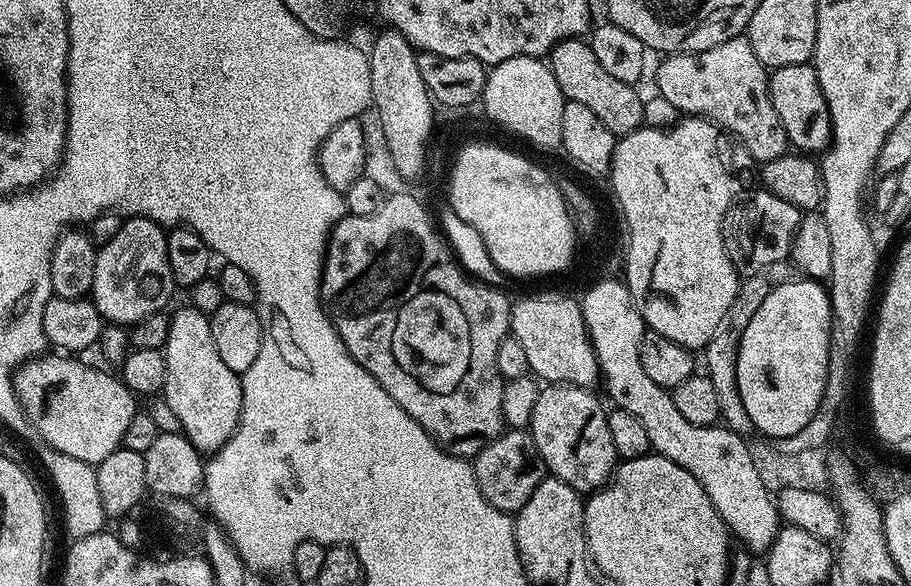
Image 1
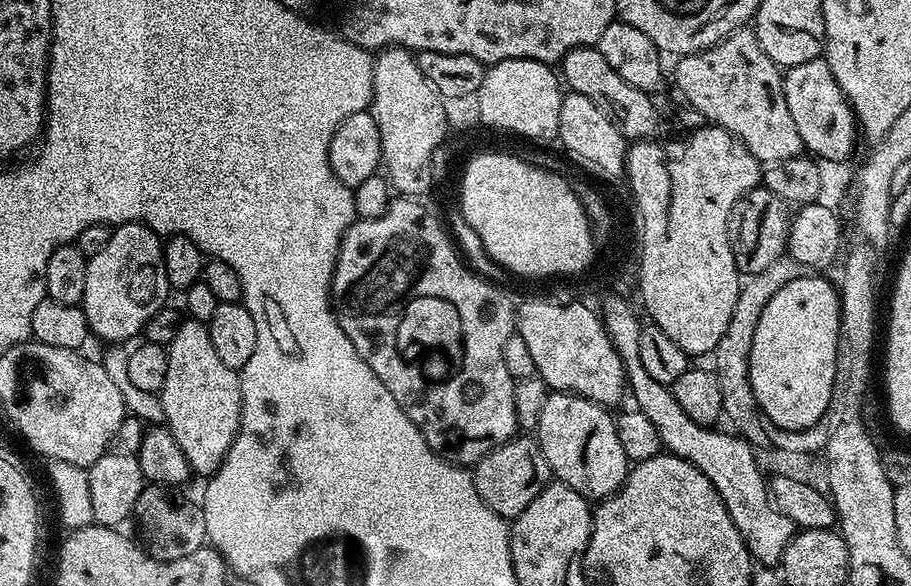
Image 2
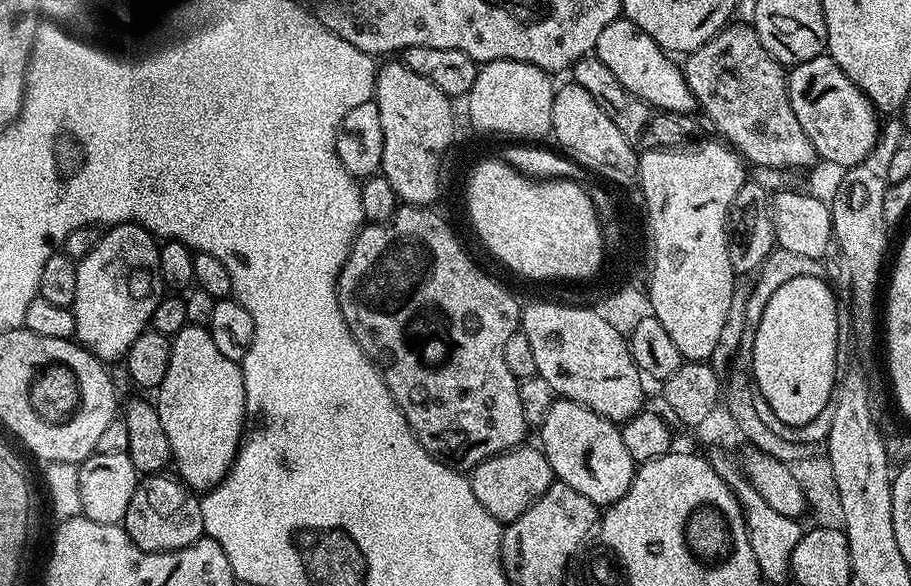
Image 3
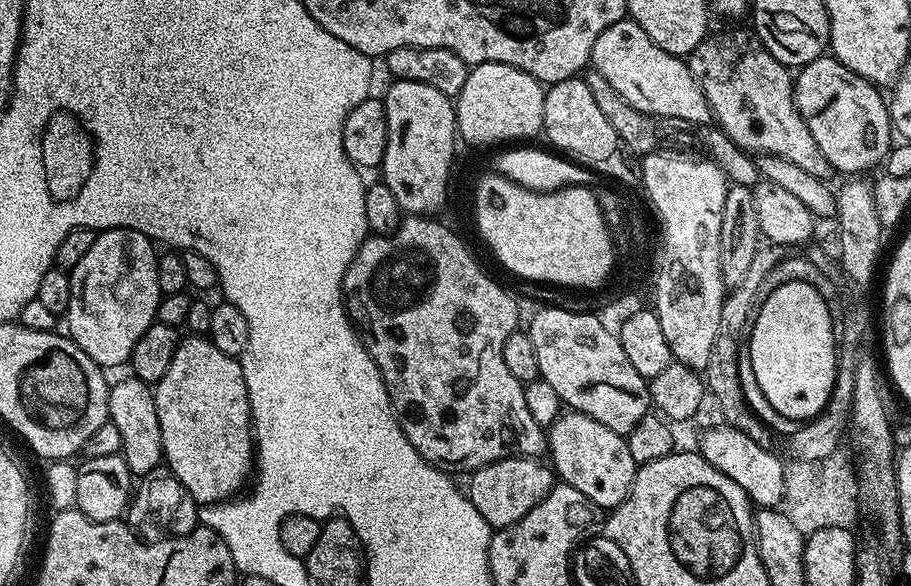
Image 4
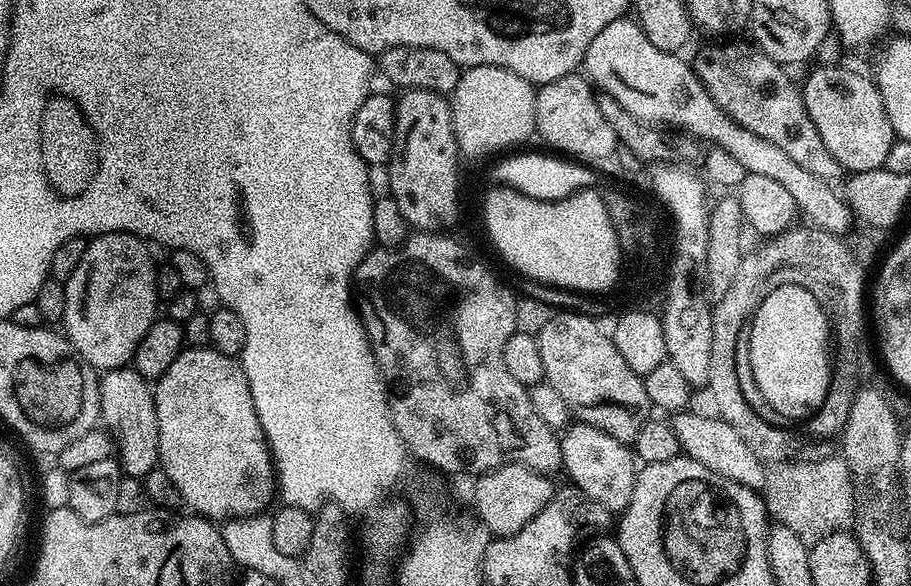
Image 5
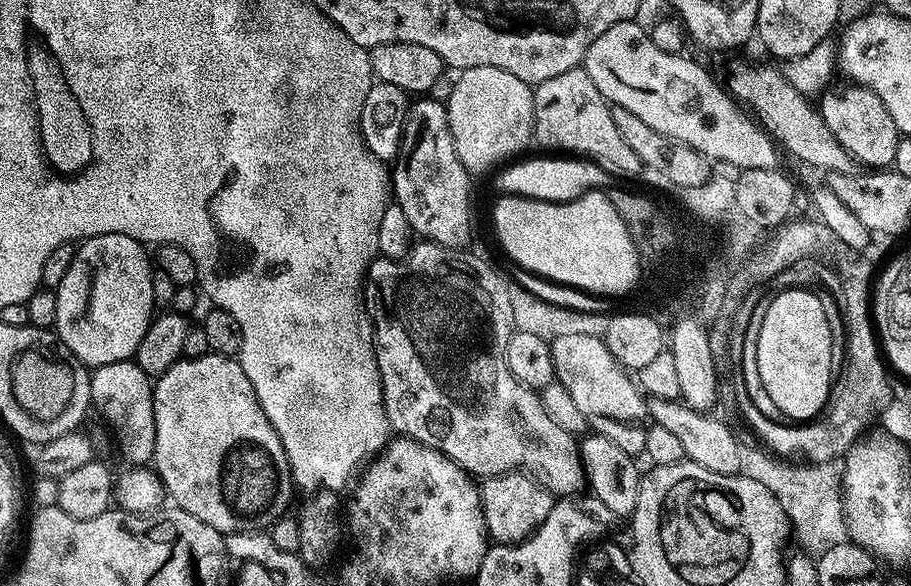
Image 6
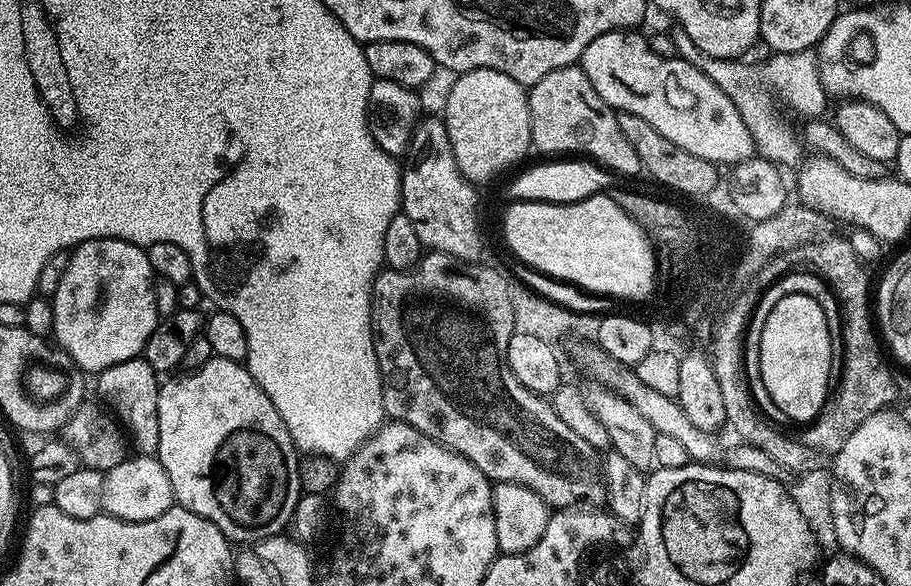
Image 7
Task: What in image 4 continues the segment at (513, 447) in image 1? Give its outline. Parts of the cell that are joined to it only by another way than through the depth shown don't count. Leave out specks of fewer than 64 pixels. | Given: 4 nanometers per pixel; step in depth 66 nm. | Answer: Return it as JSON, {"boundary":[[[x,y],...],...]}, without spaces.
{"boundary":[[[508,456],[471,473],[469,480],[472,481],[466,487],[466,495],[474,510],[486,518],[493,530],[511,528],[526,518],[526,514],[530,514],[530,510],[534,510],[534,506],[538,506],[546,494],[550,494],[554,487],[554,472],[547,463],[540,463],[544,462],[530,456]]]}

